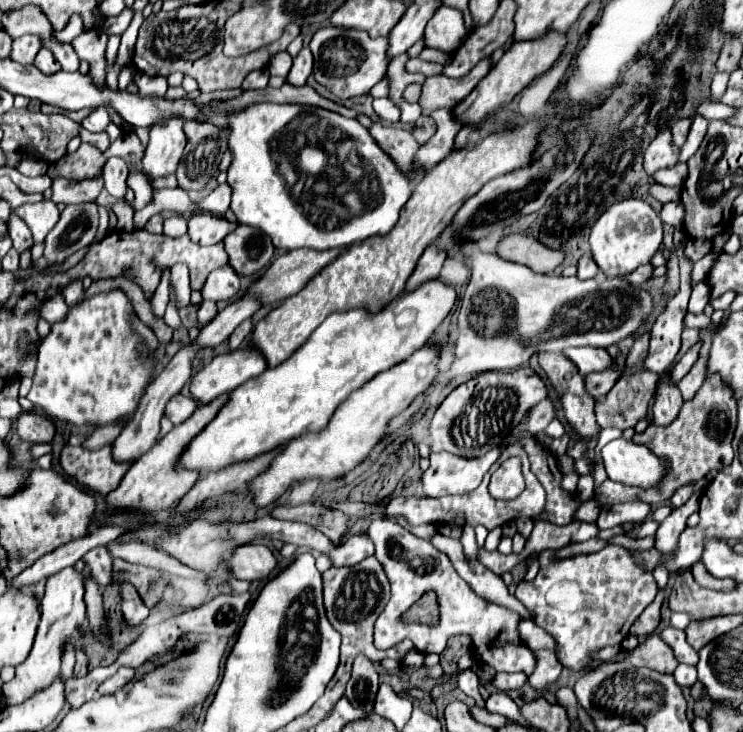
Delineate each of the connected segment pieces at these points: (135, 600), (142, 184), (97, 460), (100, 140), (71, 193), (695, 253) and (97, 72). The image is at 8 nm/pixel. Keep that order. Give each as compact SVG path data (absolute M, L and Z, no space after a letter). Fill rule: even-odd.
M123 582L121 594L123 594L123 608L121 610L123 610L123 618L127 620L127 624L131 624L131 626L141 624L149 616L149 608L143 604L137 590L131 584Z
M129 164L129 178L127 178L127 186L133 188L135 192L135 202L133 202L133 208L135 210L141 210L145 204L151 202L153 198L153 190L151 190L151 184L149 180L141 178L143 174L135 168L135 164Z
M65 446L59 456L59 464L67 476L77 480L77 484L103 496L115 490L129 470L129 464L113 462L111 446L105 446L97 452Z
M82 128L79 137L82 142L89 142L95 144L97 148L103 153L110 145L109 137L106 132L91 133L88 130Z
M103 176L85 178L85 180L67 180L67 178L53 178L53 202L59 204L79 204L79 202L93 202L99 192L103 190Z
M689 238L687 244L685 244L685 248L687 248L687 256L689 256L693 262L697 262L699 258L703 258L703 256L711 250L711 240Z
M91 28L85 30L81 36L73 40L73 48L79 58L87 60L91 64L89 76L93 78L95 84L107 86L105 84L105 74L107 74L107 58L105 58L105 48L107 48L107 34L103 28Z

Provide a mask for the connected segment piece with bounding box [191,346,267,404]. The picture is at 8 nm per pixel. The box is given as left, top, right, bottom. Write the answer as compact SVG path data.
M247 346L215 356L207 366L191 376L191 394L201 404L209 404L221 394L229 394L235 386L257 378L267 364L257 350L247 350Z

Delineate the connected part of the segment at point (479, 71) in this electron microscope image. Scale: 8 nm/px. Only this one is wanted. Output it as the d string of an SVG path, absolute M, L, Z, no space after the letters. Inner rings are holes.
M489 58L479 62L467 76L453 80L443 74L431 76L423 84L423 92L419 96L419 106L423 108L423 114L431 114L439 108L453 108L457 102L461 102L489 72L491 64Z

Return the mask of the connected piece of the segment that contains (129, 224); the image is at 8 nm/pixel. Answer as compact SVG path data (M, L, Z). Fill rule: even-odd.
M118 201L113 205L112 211L117 217L117 229L125 232L135 230L134 211L131 205L125 201Z

